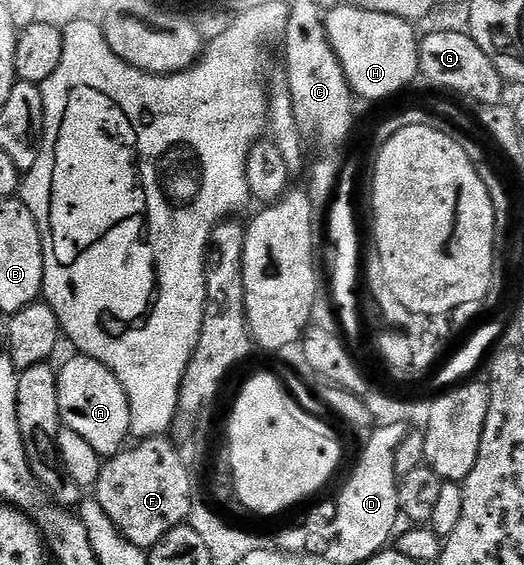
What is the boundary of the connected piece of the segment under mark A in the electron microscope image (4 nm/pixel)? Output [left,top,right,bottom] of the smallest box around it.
[57,356,131,460]

